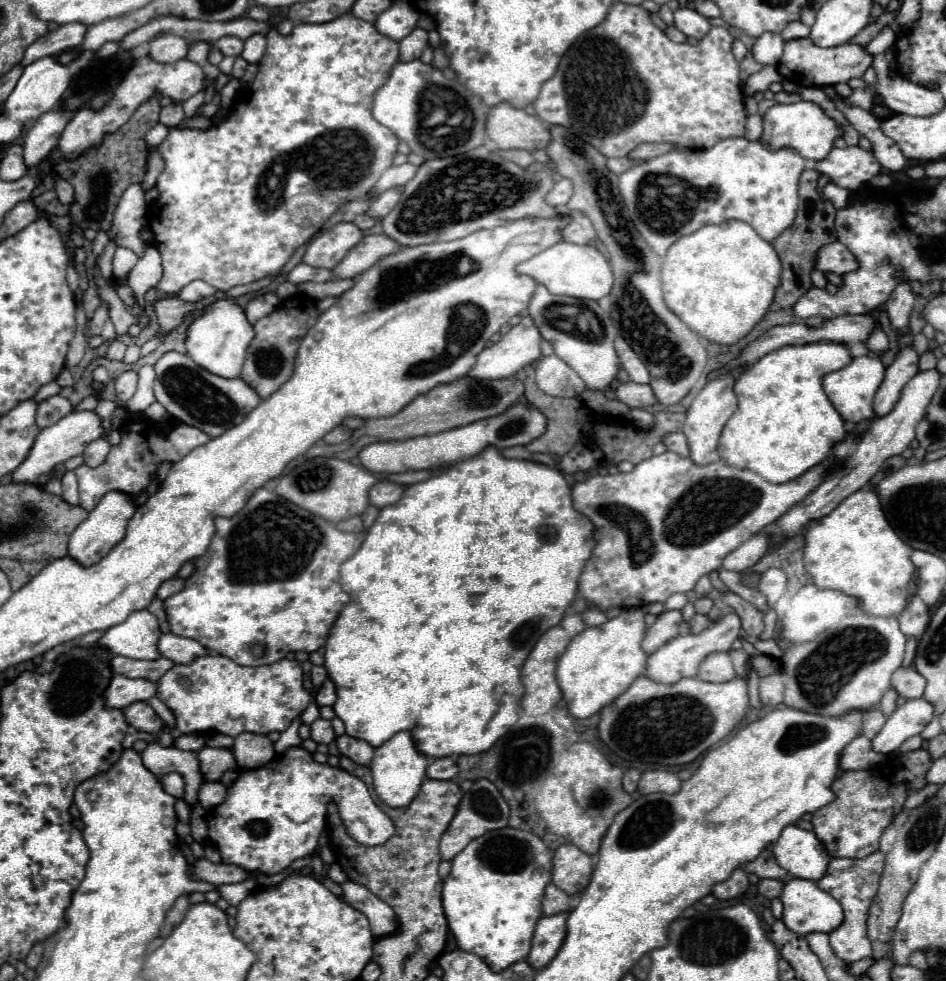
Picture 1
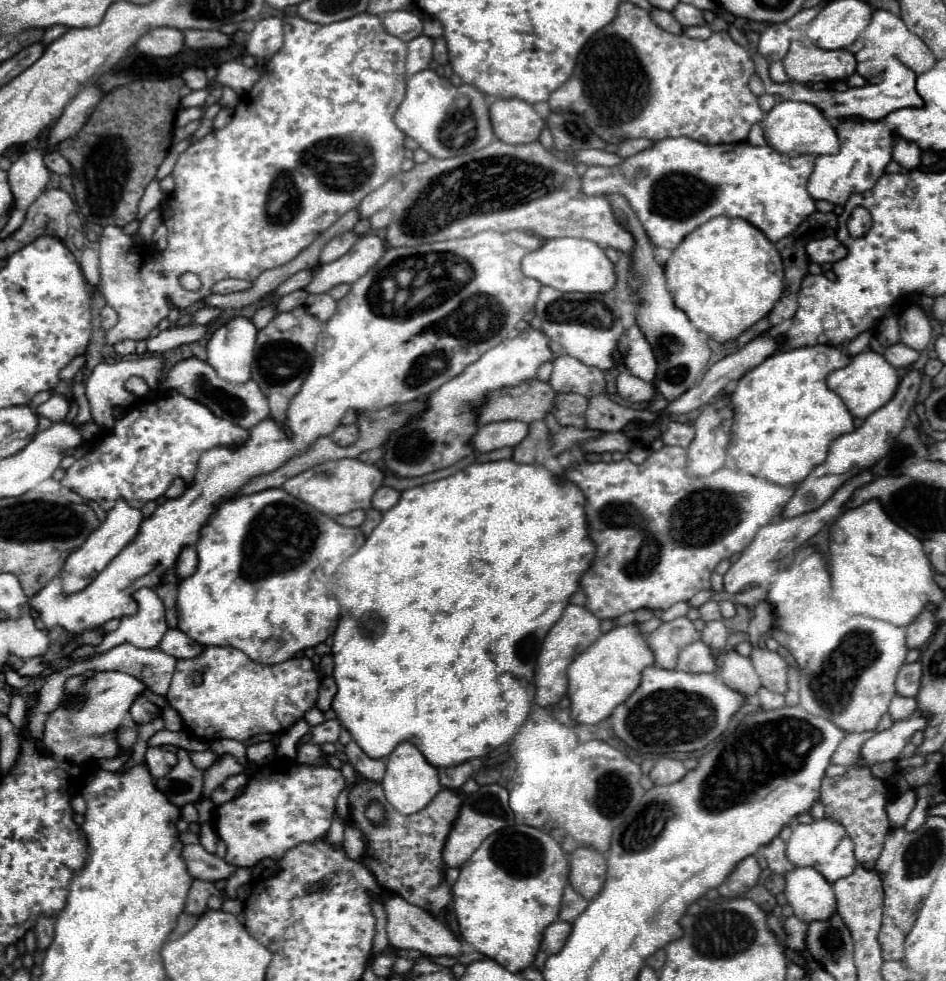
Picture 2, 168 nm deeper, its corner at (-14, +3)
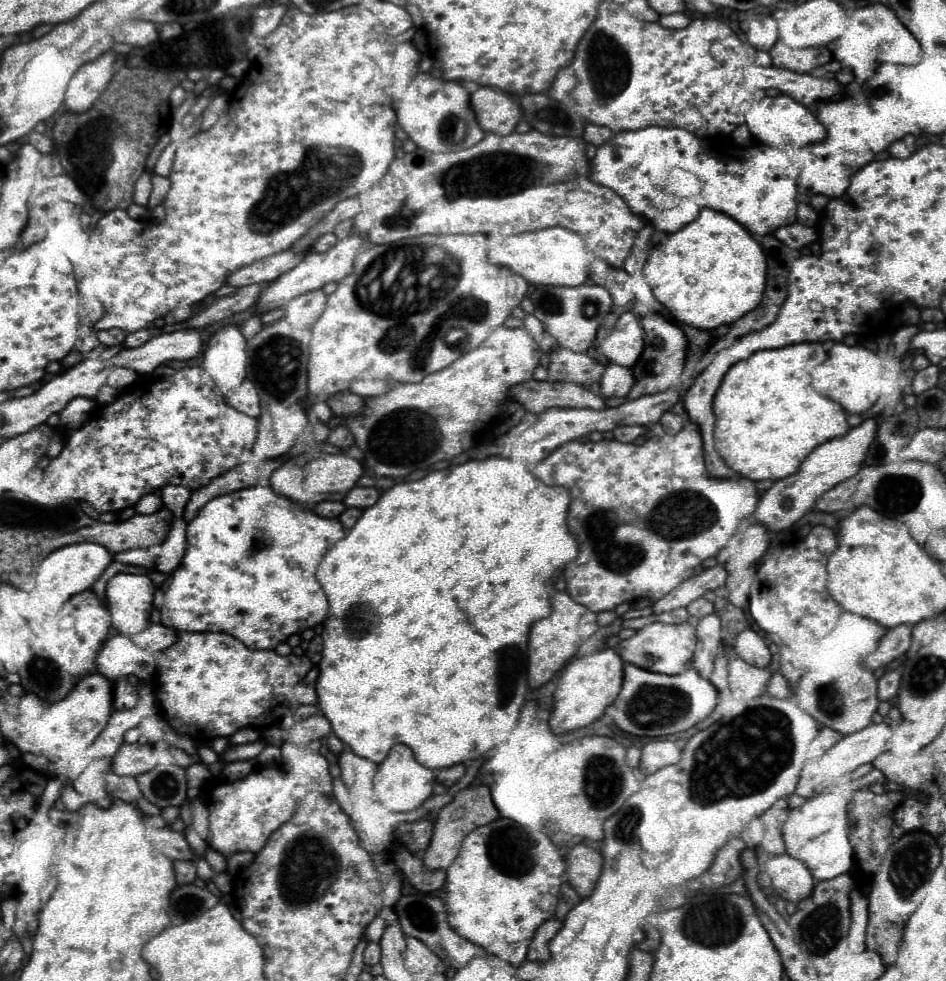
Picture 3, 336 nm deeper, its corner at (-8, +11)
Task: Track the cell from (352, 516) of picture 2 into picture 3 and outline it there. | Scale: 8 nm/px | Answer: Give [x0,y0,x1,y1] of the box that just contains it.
[314,501,346,517]

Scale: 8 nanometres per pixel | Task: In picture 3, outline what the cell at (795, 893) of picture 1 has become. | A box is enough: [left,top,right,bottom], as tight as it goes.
[762,853,816,903]

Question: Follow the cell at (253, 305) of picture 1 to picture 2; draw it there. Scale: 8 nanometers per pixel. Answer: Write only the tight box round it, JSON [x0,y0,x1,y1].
[252,307,276,331]

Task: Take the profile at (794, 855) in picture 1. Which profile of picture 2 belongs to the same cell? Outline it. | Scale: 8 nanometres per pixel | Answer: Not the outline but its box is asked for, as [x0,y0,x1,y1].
[786,819,858,883]

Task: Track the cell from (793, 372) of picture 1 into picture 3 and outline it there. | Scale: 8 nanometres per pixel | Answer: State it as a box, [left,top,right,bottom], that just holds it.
[714,343,850,481]

